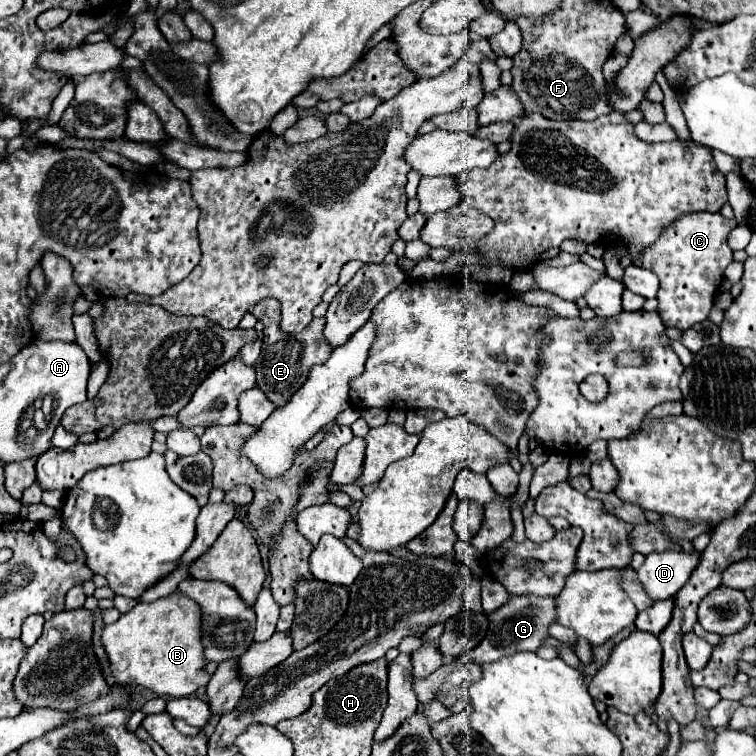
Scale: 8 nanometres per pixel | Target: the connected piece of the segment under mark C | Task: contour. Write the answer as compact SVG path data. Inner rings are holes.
M703 211L681 215L663 231L655 245L635 261L635 265L653 271L661 281L657 311L667 327L687 331L695 323L703 323L709 317L723 271L733 261L733 251L727 245L727 235L733 227L737 227L737 221L725 219L721 213Z

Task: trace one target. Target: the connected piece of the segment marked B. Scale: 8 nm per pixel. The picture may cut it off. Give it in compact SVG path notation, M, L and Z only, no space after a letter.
M179 591L171 593L165 599L157 599L155 603L139 601L129 613L121 615L117 623L105 625L103 629L103 647L111 661L111 673L117 683L123 685L141 685L151 689L157 695L165 697L189 697L197 691L197 687L207 685L211 675L205 671L205 665L209 663L205 659L205 649L201 647L201 607Z

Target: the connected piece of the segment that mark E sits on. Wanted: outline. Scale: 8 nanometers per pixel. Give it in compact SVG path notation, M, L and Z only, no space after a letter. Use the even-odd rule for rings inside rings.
M263 299L263 303L259 303L257 307L251 307L249 313L261 319L265 325L261 357L255 363L257 387L275 403L275 407L283 407L293 397L293 391L297 391L305 383L311 367L325 363L325 359L329 359L331 355L331 347L325 343L325 337L323 337L325 319L313 317L309 327L305 327L305 331L299 331L295 335L283 335L283 331L279 329L280 304L276 299ZM275 343L283 343L283 345L275 345Z

